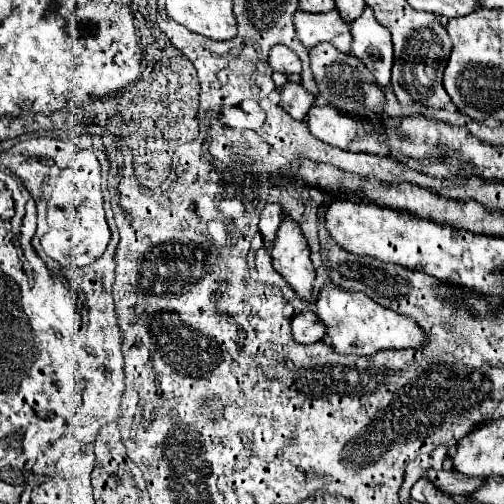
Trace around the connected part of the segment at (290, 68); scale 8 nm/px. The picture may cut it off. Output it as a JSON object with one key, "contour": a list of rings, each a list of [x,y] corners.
{"contour":[[[274,45],[270,49],[270,57],[268,57],[268,63],[274,71],[280,71],[280,73],[302,73],[302,63],[298,59],[298,55],[286,47],[286,45]]]}

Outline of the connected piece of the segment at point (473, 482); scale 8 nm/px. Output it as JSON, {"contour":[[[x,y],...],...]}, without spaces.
{"contour":[[[428,471],[428,477],[448,495],[472,495],[484,485],[484,479],[474,479],[458,471]]]}

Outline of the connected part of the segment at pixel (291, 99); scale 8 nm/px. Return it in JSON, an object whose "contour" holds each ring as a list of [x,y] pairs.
{"contour":[[[286,83],[280,89],[280,95],[282,95],[282,107],[284,107],[284,111],[290,117],[298,119],[298,121],[306,119],[310,107],[316,101],[316,97],[306,87],[302,87],[300,83]]]}

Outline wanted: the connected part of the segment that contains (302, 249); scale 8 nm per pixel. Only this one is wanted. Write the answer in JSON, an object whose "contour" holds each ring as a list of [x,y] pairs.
{"contour":[[[284,217],[278,227],[272,245],[272,263],[274,269],[292,285],[298,297],[312,297],[312,283],[316,273],[310,261],[310,247],[300,225],[288,217]]]}

